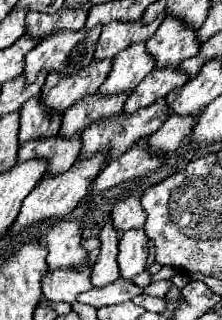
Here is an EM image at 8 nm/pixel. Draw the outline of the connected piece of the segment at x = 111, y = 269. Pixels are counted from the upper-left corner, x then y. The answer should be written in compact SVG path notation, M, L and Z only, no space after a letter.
M105 218L99 232L101 240L101 254L97 258L97 264L91 270L91 282L97 288L103 288L119 278L119 266L117 266L117 230L111 224L111 218Z

